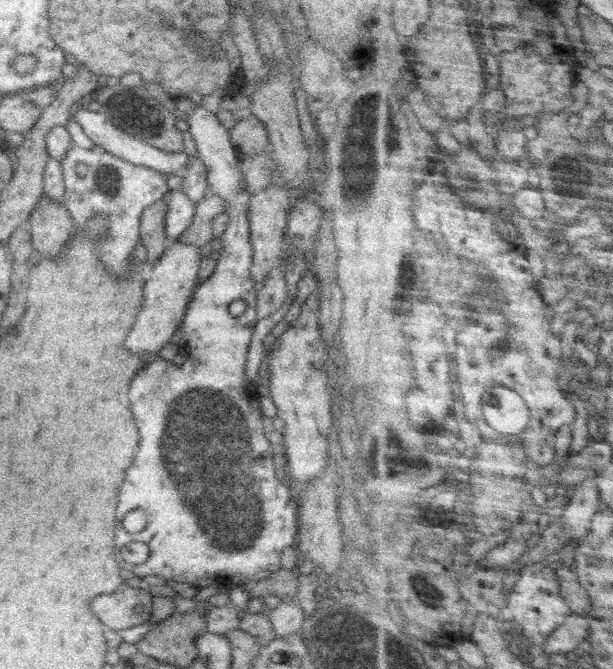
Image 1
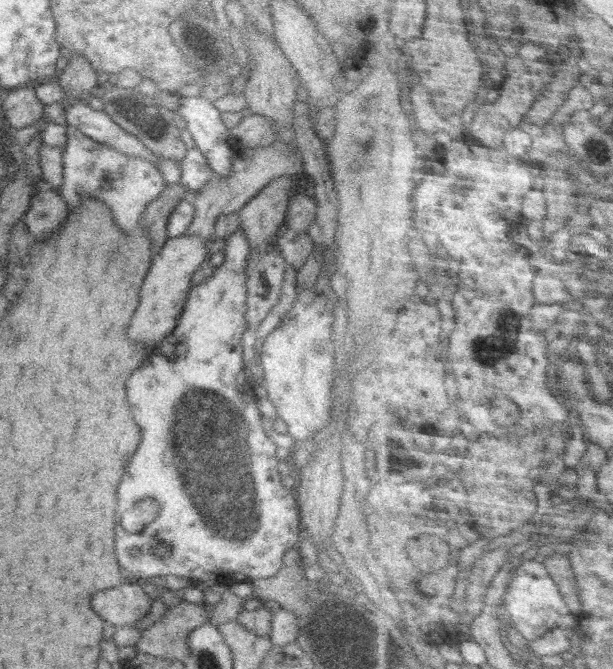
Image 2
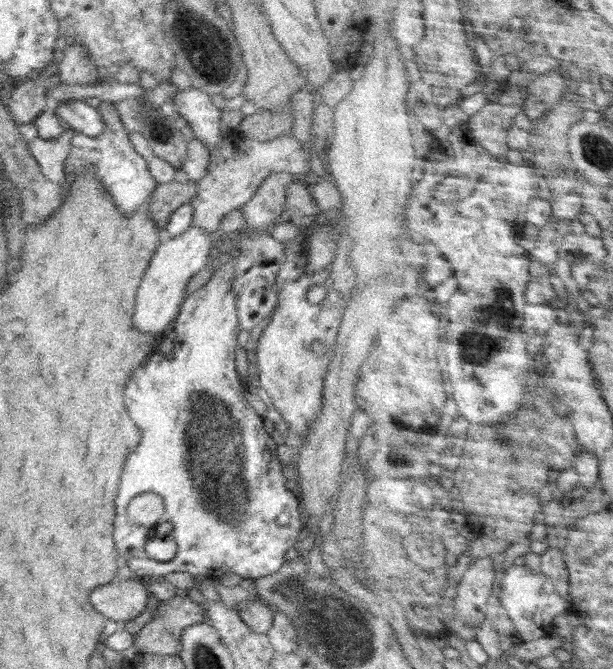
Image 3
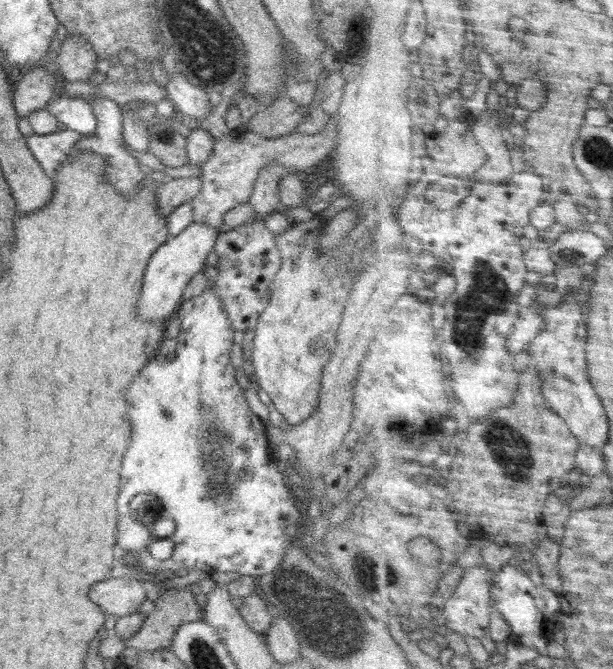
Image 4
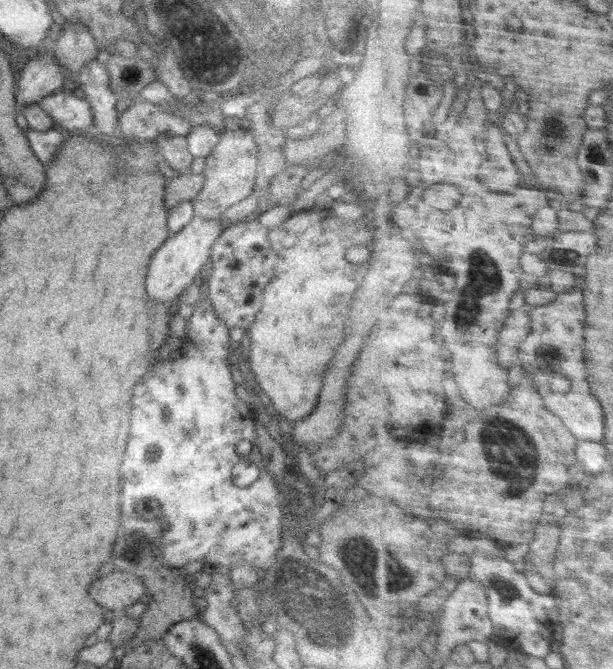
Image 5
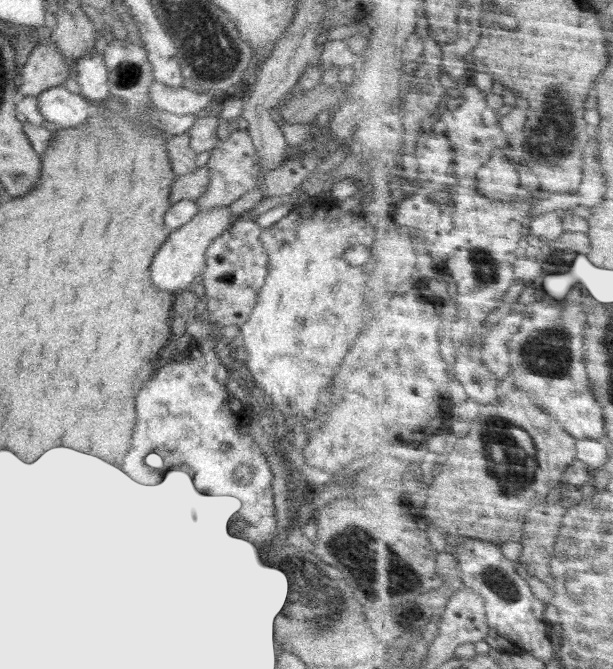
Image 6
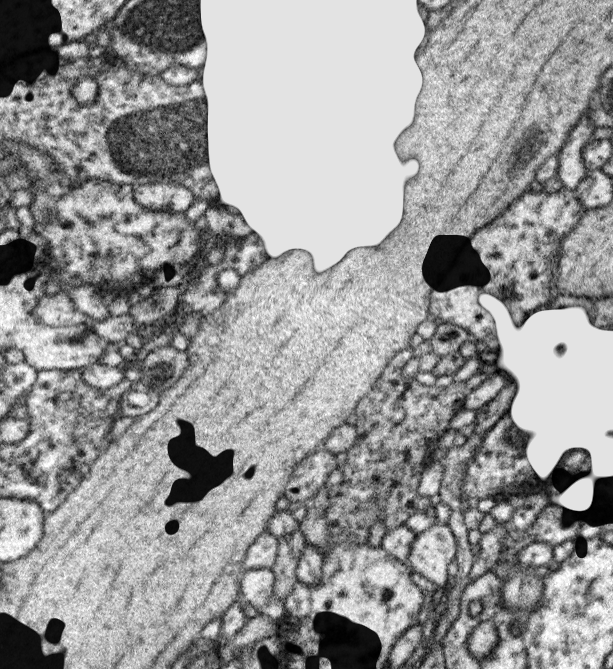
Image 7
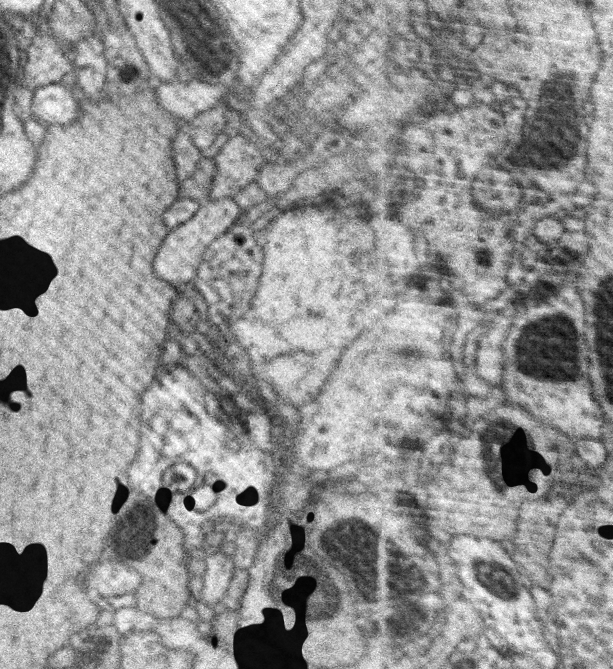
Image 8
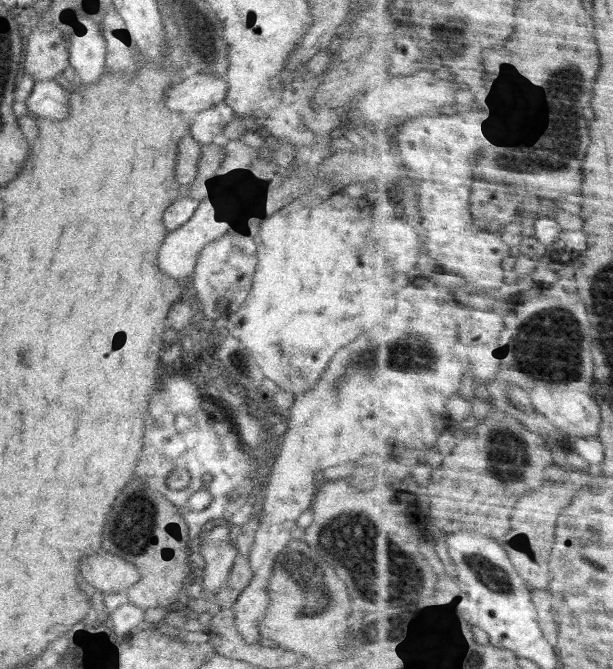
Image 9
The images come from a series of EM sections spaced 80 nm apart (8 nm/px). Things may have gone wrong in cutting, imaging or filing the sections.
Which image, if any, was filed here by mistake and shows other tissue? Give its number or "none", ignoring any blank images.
7

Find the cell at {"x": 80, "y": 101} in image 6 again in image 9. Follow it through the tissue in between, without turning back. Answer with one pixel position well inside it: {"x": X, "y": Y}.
{"x": 48, "y": 100}

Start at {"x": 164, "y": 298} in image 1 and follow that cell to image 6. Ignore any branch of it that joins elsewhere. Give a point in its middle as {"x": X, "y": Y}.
{"x": 182, "y": 258}

